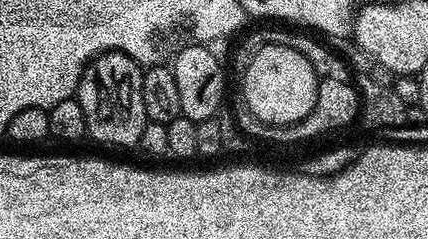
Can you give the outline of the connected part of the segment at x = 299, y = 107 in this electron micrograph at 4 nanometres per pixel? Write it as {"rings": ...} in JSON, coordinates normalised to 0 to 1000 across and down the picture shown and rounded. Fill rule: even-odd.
{"rings":[[[633,184],[603,201],[589,255],[572,272],[563,318],[568,318],[565,406],[575,418],[572,452],[600,506],[614,506],[629,523],[687,523],[734,460],[738,397],[743,393],[743,314],[720,247],[701,213],[685,209],[682,197]]]}

